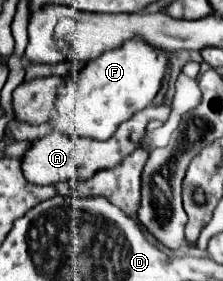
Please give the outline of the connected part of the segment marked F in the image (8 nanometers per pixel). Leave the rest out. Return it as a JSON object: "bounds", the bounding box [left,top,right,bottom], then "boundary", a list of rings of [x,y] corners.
{"bounds":[51,36,167,140],"boundary":[[[139,36],[125,40],[119,48],[103,52],[81,72],[73,74],[71,82],[67,84],[67,94],[61,92],[61,100],[57,100],[57,114],[51,116],[55,130],[69,136],[109,140],[123,120],[129,120],[129,116],[135,112],[151,106],[153,98],[161,90],[167,66],[167,52],[151,46]]]}

